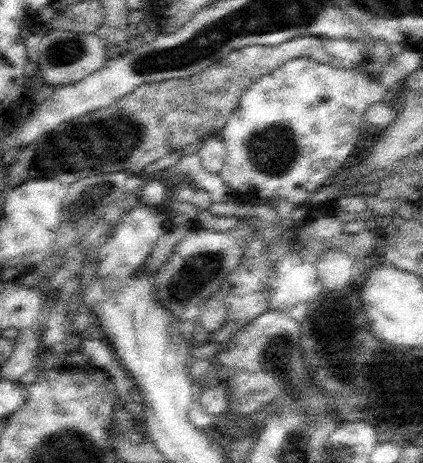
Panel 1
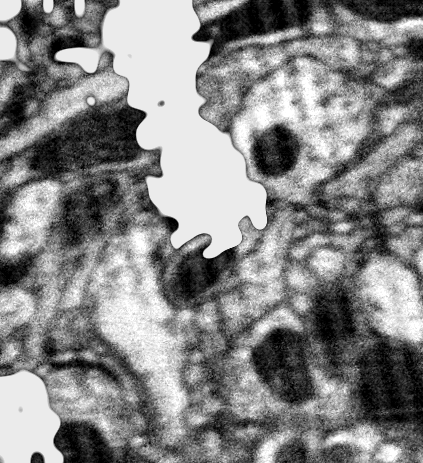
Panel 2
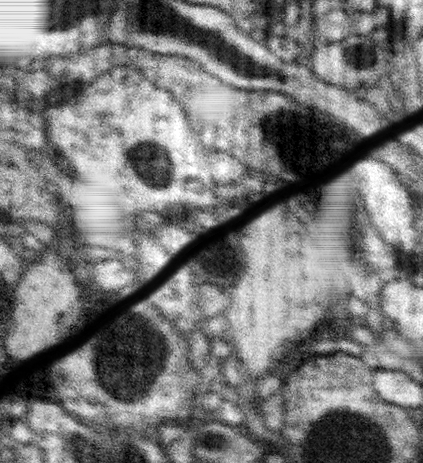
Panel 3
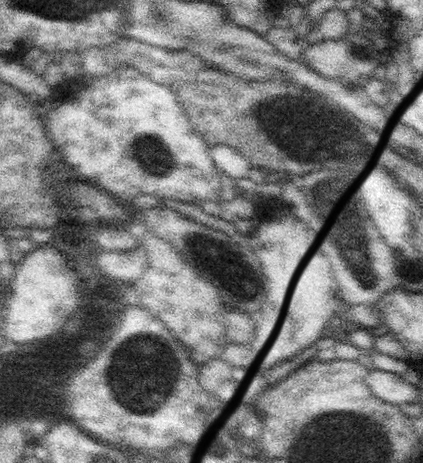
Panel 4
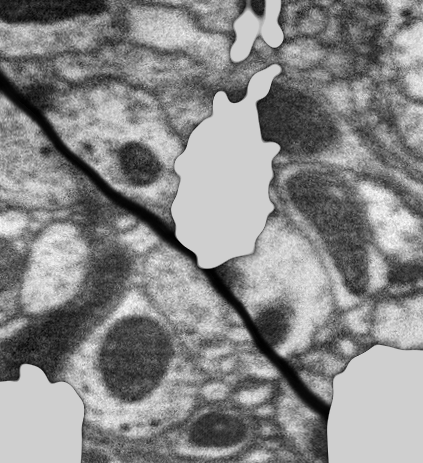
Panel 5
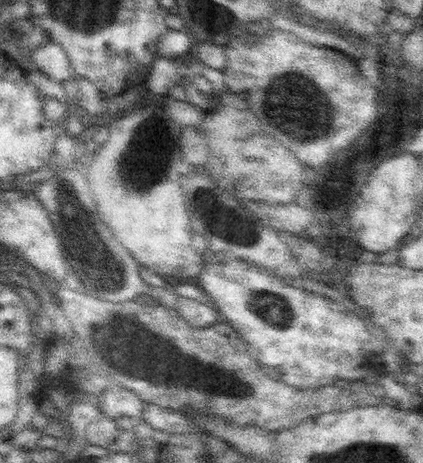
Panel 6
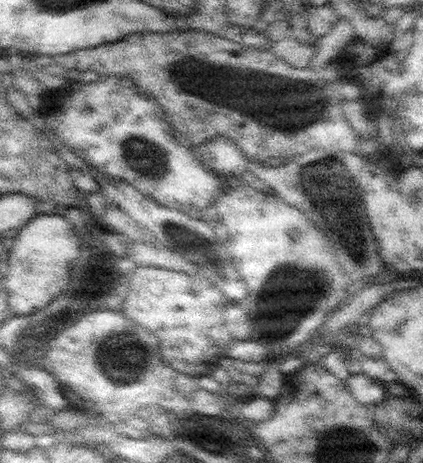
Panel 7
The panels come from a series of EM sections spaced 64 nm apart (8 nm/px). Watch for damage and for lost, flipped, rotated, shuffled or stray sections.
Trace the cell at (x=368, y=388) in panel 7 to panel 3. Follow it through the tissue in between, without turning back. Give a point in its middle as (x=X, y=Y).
(x=394, y=386)

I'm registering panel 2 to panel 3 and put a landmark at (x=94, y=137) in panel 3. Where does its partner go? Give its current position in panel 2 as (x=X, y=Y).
(x=333, y=128)

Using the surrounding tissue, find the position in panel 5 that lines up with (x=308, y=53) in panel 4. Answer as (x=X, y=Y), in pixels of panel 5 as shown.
(x=289, y=49)

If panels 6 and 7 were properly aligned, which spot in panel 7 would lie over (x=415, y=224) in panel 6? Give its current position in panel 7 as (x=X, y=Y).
(x=11, y=248)

